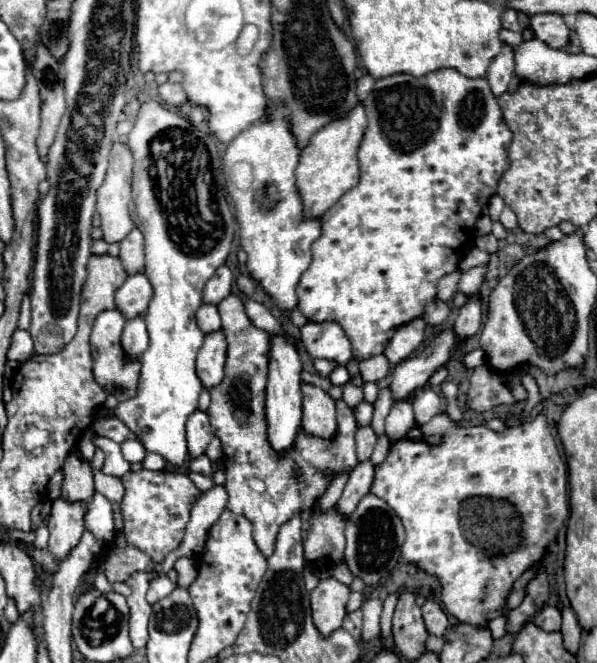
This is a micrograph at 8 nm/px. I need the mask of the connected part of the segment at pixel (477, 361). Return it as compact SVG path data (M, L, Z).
M476 348L476 350L468 352L468 354L464 354L462 364L464 364L468 370L474 370L474 368L482 366L482 364L484 364L484 352L482 352L480 348Z

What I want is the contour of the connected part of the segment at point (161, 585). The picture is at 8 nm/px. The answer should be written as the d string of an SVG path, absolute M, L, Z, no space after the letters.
M156 576L156 578L150 582L146 600L148 600L150 604L156 604L158 600L166 598L174 588L176 588L176 584L172 584L172 582L168 580L168 576Z

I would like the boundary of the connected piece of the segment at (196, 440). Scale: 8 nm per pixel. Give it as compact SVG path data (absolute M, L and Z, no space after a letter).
M194 412L188 418L186 424L186 440L188 440L188 456L198 458L206 452L210 440L214 438L210 424L208 424L208 414L204 412Z

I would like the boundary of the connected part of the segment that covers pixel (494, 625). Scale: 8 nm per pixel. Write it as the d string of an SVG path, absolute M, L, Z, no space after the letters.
M498 616L494 622L486 624L484 628L492 632L492 638L494 638L494 640L498 640L498 638L502 638L502 636L506 634L506 618L504 618L504 616Z

